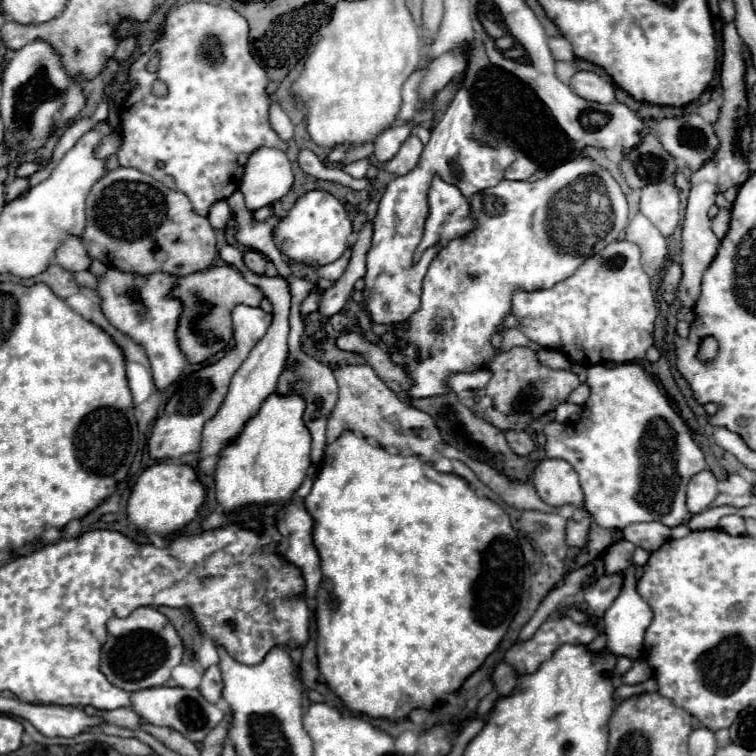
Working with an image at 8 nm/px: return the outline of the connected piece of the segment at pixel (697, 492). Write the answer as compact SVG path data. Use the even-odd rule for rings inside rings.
M699 472L691 478L687 490L687 508L691 514L699 514L709 508L709 504L719 494L717 478L711 472Z

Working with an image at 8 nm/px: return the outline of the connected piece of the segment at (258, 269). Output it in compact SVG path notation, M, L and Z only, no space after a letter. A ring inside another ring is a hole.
M249 250L249 252L245 254L245 264L247 264L247 268L249 268L251 272L255 272L257 276L263 276L263 274L265 274L265 264L267 264L267 260L265 260L259 252Z

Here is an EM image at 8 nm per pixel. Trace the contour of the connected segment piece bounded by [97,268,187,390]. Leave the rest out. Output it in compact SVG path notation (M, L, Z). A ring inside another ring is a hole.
M109 268L109 272L99 280L99 288L97 288L103 300L101 308L107 320L145 348L151 362L157 390L169 388L181 376L187 364L185 356L181 354L177 346L177 322L181 314L181 302L175 298L169 298L173 284L175 284L175 278L169 274L157 272L157 274L151 274L151 278L147 278L137 274L125 274L117 268Z

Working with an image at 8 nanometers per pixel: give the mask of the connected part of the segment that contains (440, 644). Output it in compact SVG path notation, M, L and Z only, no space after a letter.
M343 432L343 436L335 440L335 444L329 444L325 448L321 466L313 478L311 492L309 496L305 496L305 508L313 518L313 544L319 552L323 572L315 610L317 660L329 688L337 696L341 696L349 710L389 720L405 720L413 708L431 708L447 694L457 692L467 676L473 674L489 656L489 652L497 648L519 606L523 554L507 512L493 500L479 498L461 476L437 472L429 462L421 462L417 456L403 456L381 446L371 446L363 436L355 432Z

